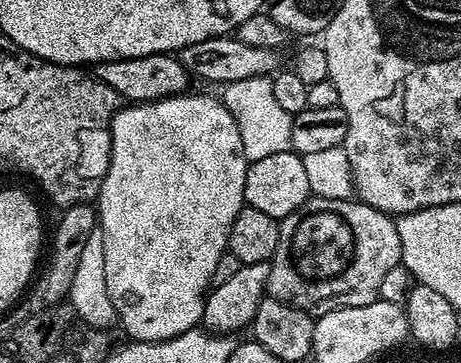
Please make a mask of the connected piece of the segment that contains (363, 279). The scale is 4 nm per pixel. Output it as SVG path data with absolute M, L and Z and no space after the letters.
M348 197L317 199L315 207L316 209L325 209L325 213L327 213L327 210L335 211L337 215L341 215L341 217L337 217L339 219L337 223L343 225L345 221L341 221L341 219L347 219L349 221L349 231L357 233L357 255L359 255L357 273L361 273L361 277L355 277L355 279L349 277L349 293L341 295L337 304L341 307L371 305L381 294L385 274L401 263L402 232L399 230L398 224L379 209L375 209L353 197L350 197L350 199Z

